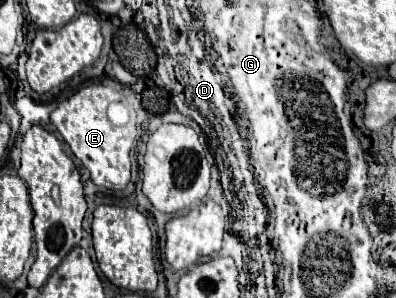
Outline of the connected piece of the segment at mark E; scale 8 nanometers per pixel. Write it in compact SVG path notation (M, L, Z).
M93 83L79 89L69 99L61 101L59 107L51 113L51 123L57 127L61 137L67 141L75 157L89 169L91 181L99 187L121 191L131 179L131 147L137 137L135 121L127 125L113 125L107 117L107 107L113 101L121 101L123 95L107 85Z

